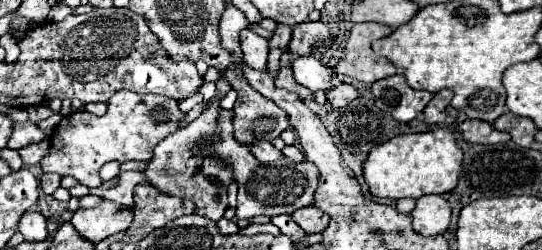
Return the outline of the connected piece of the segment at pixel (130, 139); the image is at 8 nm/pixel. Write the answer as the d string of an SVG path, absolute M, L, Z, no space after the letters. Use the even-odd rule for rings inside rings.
M119 91L109 99L109 109L103 117L97 117L87 111L77 111L71 115L65 115L55 131L49 137L49 151L39 161L43 171L59 173L59 175L71 175L81 185L87 185L89 189L101 187L99 169L107 161L149 161L153 155L153 149L159 141L163 141L169 133L177 129L179 119L183 113L179 111L177 103L163 97L163 95L139 95L131 91ZM165 109L165 121L155 121L153 111Z

